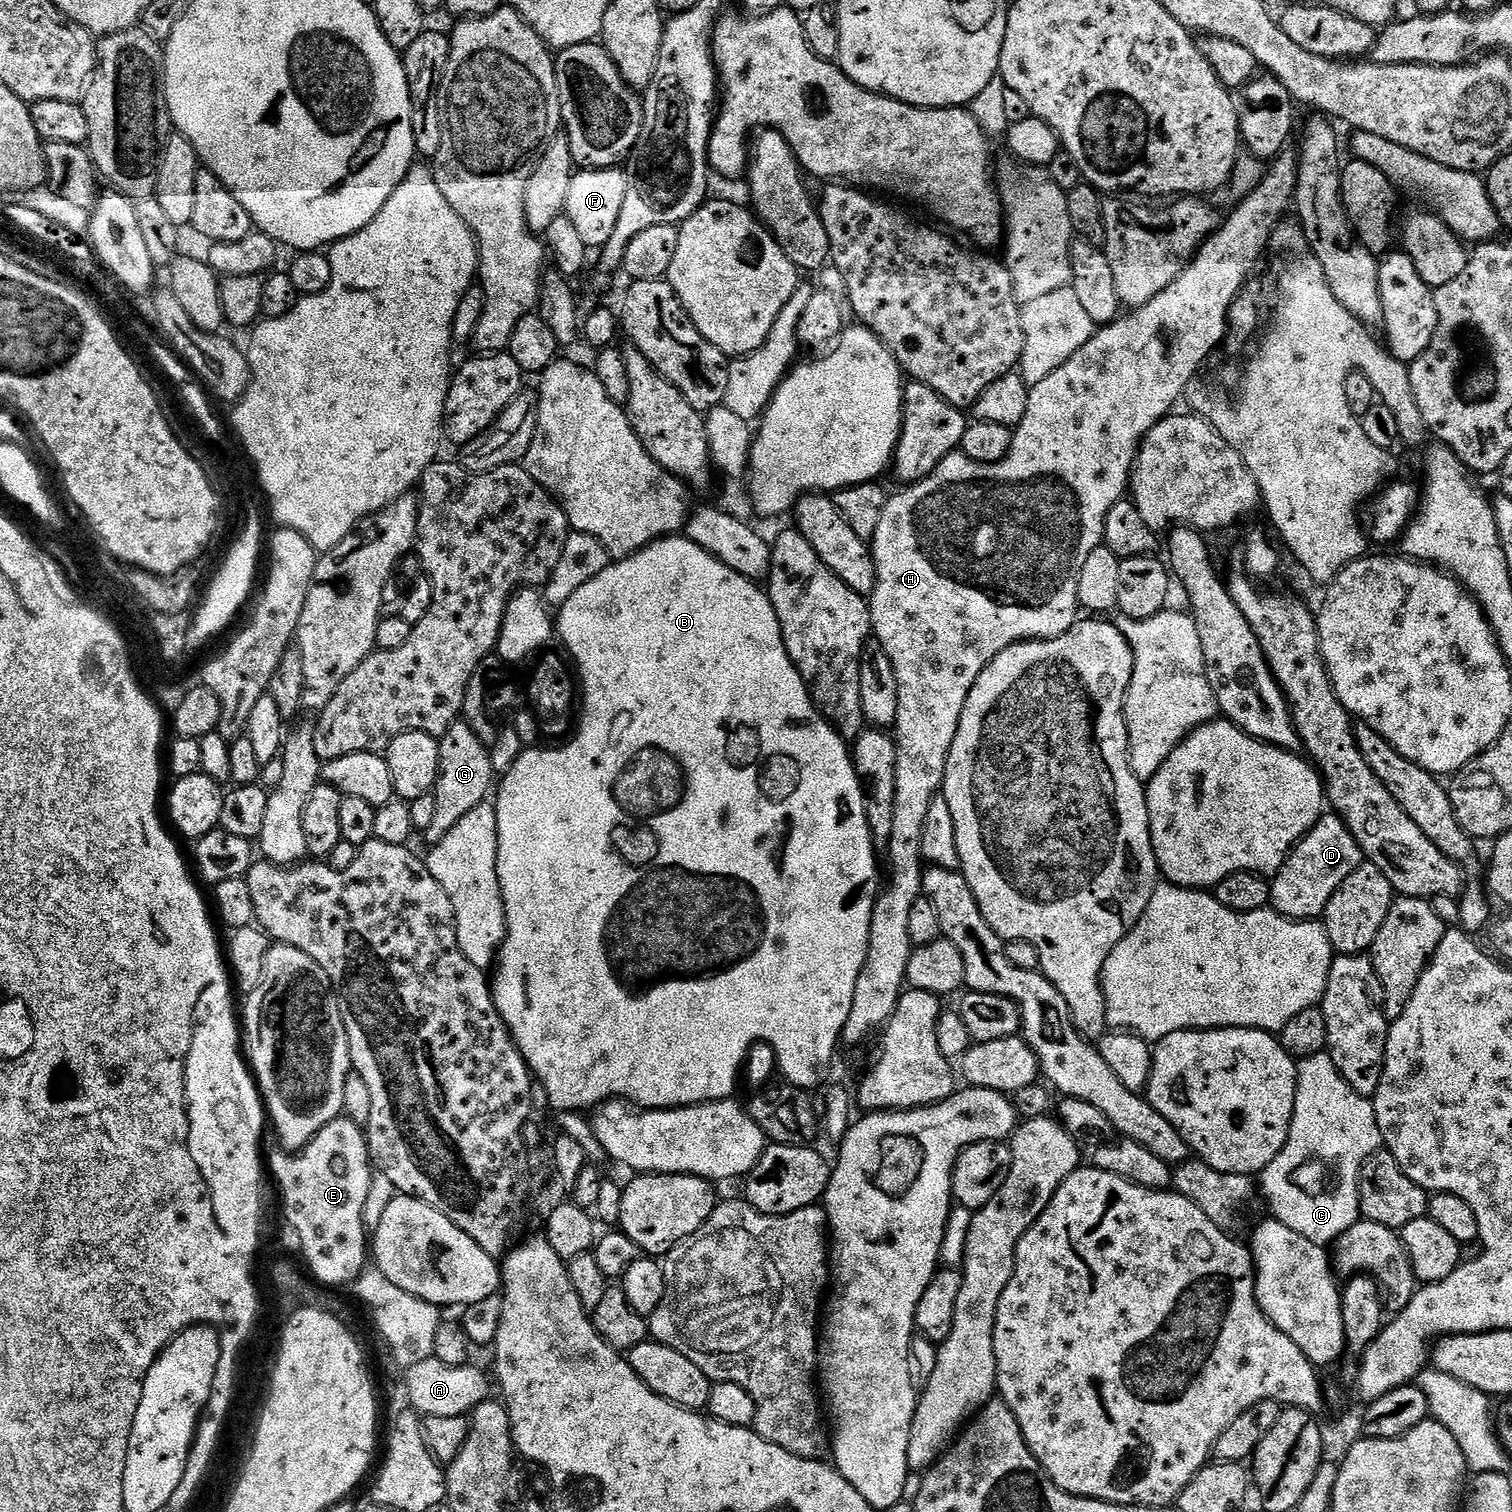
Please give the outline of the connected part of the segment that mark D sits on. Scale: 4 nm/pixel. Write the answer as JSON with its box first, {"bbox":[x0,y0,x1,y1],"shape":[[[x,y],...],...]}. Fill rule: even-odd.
{"bbox":[1271,814,1362,921],"shape":[[[1325,814],[1296,843],[1290,855],[1284,859],[1284,865],[1271,877],[1271,907],[1280,916],[1291,921],[1316,920],[1323,917],[1330,898],[1334,898],[1334,890],[1338,890],[1338,886],[1342,886],[1342,882],[1346,882],[1346,878],[1350,878],[1350,874],[1354,874],[1354,870],[1360,863],[1362,863],[1360,847],[1354,836],[1350,834],[1350,830],[1345,826],[1344,821],[1335,814]]]}

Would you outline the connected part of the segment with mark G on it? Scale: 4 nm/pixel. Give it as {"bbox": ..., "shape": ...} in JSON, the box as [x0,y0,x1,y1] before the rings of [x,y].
{"bbox":[422,722,494,846],"shape":[[[463,722],[452,724],[443,736],[439,737],[439,741],[440,773],[434,789],[437,806],[430,828],[422,832],[422,838],[428,846],[442,842],[442,838],[446,838],[446,834],[450,834],[450,830],[454,830],[454,826],[458,826],[458,822],[462,822],[462,818],[466,818],[466,814],[474,810],[474,806],[483,804],[489,799],[494,788],[489,745],[483,744],[478,734],[474,734],[474,730],[470,730],[468,724]]]}

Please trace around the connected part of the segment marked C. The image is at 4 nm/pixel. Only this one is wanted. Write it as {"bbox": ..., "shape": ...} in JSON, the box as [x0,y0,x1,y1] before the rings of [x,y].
{"bbox":[1258,1051,1381,1246],"shape":[[[1327,1051],[1299,1061],[1296,1066],[1294,1114],[1284,1149],[1258,1176],[1258,1188],[1263,1199],[1264,1196],[1268,1199],[1268,1208],[1272,1211],[1269,1212],[1271,1219],[1290,1226],[1294,1234],[1302,1234],[1302,1238],[1310,1238],[1310,1242],[1321,1246],[1331,1245],[1362,1218],[1360,1171],[1367,1160],[1374,1153],[1381,1151],[1381,1148],[1380,1127],[1376,1121],[1372,1100],[1358,1094],[1349,1086],[1346,1078],[1342,1078],[1338,1066],[1334,1066],[1332,1057]]]}

